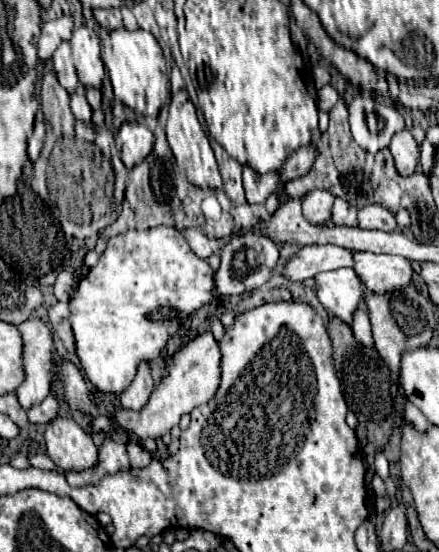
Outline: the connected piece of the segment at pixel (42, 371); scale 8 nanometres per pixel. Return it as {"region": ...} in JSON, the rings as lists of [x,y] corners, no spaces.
{"region":[[[29,318],[19,326],[23,336],[23,368],[25,380],[17,388],[17,400],[23,410],[45,400],[51,388],[51,350],[53,350],[53,332],[43,320]]]}

